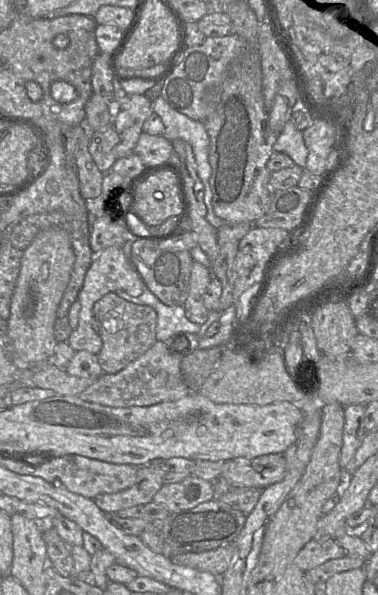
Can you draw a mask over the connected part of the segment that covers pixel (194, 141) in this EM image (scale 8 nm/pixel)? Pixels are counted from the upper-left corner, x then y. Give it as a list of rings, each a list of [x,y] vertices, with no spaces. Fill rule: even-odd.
[[[161,95],[152,102],[152,109],[153,112],[155,112],[162,120],[162,123],[164,125],[163,136],[165,138],[170,141],[180,138],[187,141],[192,146],[197,165],[197,173],[204,186],[204,203],[207,209],[209,209],[208,206],[212,205],[212,191],[209,184],[209,178],[211,175],[211,167],[209,164],[210,138],[205,129],[204,121],[193,120],[185,114],[180,113],[179,111],[171,107],[164,100],[164,98],[161,97]]]

